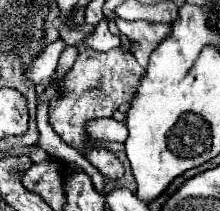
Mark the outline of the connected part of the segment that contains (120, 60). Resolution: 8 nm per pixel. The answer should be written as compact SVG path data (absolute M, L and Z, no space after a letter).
M120 46L108 52L80 48L78 60L62 82L62 98L50 104L50 124L64 142L74 146L76 150L82 150L86 142L84 124L92 118L108 118L112 116L116 106L130 102L142 74L144 68L136 62L130 50L124 50Z

